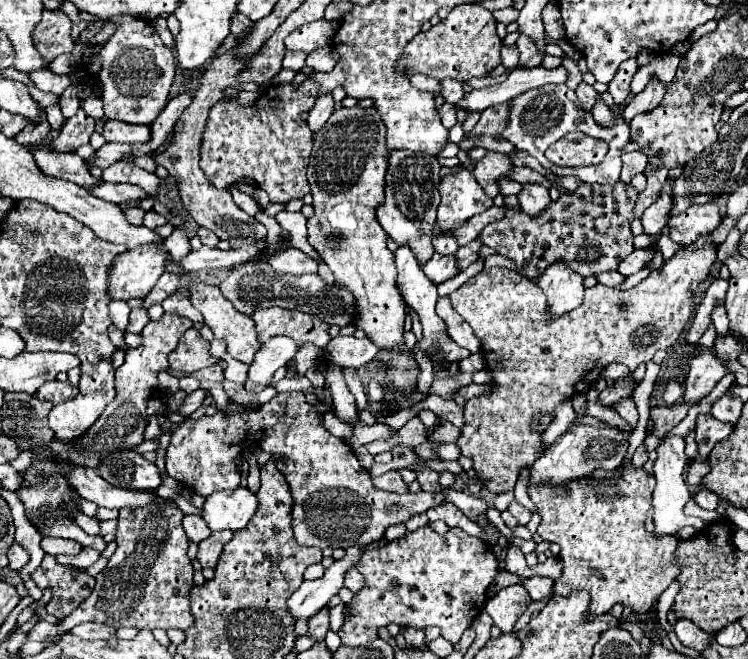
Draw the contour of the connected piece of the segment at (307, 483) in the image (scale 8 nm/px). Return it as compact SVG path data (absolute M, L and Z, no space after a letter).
M278 393L272 401L260 407L244 407L230 401L228 415L216 411L214 417L198 421L170 423L164 413L158 413L162 429L172 433L166 449L166 473L188 485L198 495L240 486L241 475L234 467L234 457L250 445L250 439L264 451L286 457L278 469L286 475L292 491L292 529L294 539L308 547L332 547L332 543L350 541L352 545L368 545L384 537L390 525L406 523L410 517L424 513L444 501L442 493L388 493L370 483L370 473L358 463L350 445L330 435L320 421L316 405L304 401L304 393Z

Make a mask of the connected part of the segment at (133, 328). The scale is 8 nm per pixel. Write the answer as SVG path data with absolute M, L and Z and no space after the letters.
M140 307L132 309L132 313L130 313L130 323L128 323L128 327L126 327L126 333L140 333L140 331L146 327L148 321L150 321L150 319L148 319L148 313L146 313L144 309L140 309Z

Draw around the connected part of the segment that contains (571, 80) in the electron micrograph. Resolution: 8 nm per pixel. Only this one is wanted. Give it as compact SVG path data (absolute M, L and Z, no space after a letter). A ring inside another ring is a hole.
M564 53L564 57L562 57L562 65L568 69L568 81L566 81L566 85L570 87L570 89L576 89L576 85L582 81L582 73L580 73L580 69L578 69L578 65Z

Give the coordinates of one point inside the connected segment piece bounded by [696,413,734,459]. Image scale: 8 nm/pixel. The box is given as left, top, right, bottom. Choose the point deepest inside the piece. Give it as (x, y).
(709, 431)

